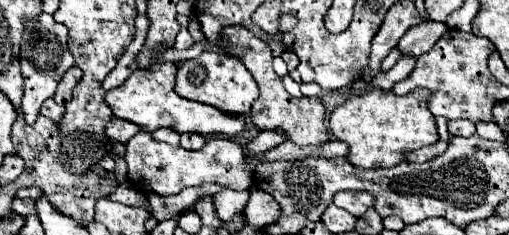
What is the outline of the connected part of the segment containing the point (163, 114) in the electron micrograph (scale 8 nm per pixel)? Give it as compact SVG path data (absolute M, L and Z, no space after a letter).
M158 62L154 64L154 68L148 68L146 72L134 70L122 86L106 94L106 104L112 108L112 114L116 118L134 122L150 132L158 128L174 128L180 134L196 132L196 134L236 136L246 130L246 116L230 116L228 112L222 112L216 106L192 102L178 96L174 90L174 76L176 76L174 62Z

